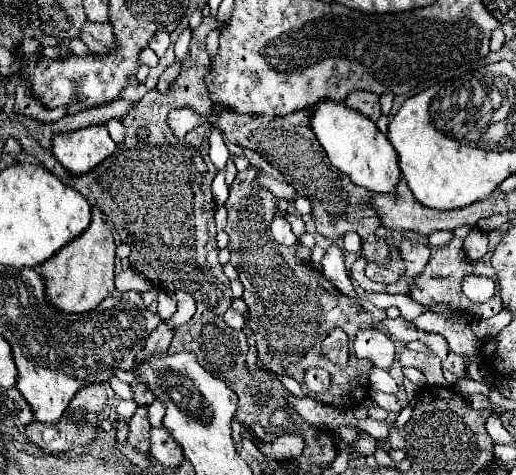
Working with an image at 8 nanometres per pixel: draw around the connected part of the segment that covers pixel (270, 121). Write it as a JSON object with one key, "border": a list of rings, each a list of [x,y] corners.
{"border":[[[176,108],[168,116],[168,126],[172,128],[176,138],[184,138],[186,132],[190,132],[192,128],[196,128],[204,122],[216,124],[216,128],[220,128],[220,132],[232,144],[258,152],[268,164],[272,164],[274,168],[280,170],[280,174],[286,178],[286,182],[290,186],[294,186],[300,196],[310,200],[312,216],[314,216],[316,228],[322,236],[334,240],[334,238],[344,236],[348,230],[352,230],[362,238],[364,248],[380,248],[380,244],[376,242],[376,236],[374,236],[376,218],[372,218],[372,214],[368,214],[368,210],[360,210],[360,206],[356,206],[356,202],[360,202],[360,198],[368,198],[370,190],[356,186],[348,176],[336,176],[338,170],[334,166],[330,166],[330,162],[324,158],[324,148],[320,146],[314,132],[310,130],[310,118],[312,118],[310,108],[282,116],[282,118],[248,116],[248,114],[238,114],[234,110],[228,110],[228,108],[222,108],[220,114],[210,114],[206,118],[206,116],[198,116],[190,108]]]}

